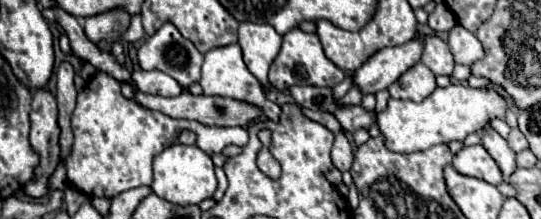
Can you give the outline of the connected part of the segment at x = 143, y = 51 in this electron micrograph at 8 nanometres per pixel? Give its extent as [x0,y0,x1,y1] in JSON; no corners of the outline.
[137,22,203,88]

